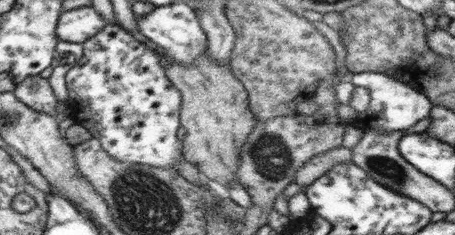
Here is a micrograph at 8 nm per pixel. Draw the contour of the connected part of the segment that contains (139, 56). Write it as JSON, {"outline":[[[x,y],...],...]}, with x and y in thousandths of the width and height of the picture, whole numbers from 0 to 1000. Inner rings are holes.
{"outline":[[[255,98],[233,102],[180,191],[180,243],[143,319],[147,396],[156,426],[149,447],[165,515],[182,532],[204,587],[220,596],[224,630],[259,685],[391,728],[391,685],[402,664],[400,600],[387,579],[398,532],[393,489],[400,404],[365,323],[349,230],[312,174],[299,174]]]}

